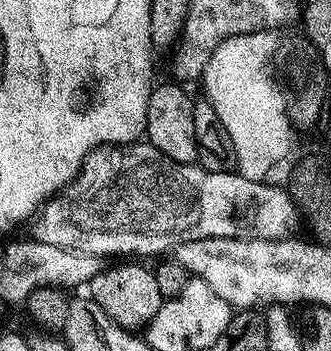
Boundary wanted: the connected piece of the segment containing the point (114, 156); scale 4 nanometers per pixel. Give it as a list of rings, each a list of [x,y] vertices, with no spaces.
[[[133,142],[130,144],[104,144],[100,148],[95,148],[91,154],[86,157],[84,164],[80,168],[73,180],[65,184],[59,191],[52,193],[42,205],[42,214],[44,212],[44,235],[42,240],[50,246],[58,246],[62,250],[71,252],[81,252],[91,256],[107,258],[107,256],[116,256],[112,258],[144,258],[140,256],[156,256],[168,254],[173,250],[179,249],[185,244],[194,242],[200,238],[242,238],[243,240],[286,240],[293,235],[296,228],[296,216],[298,220],[298,209],[295,200],[287,191],[284,192],[274,185],[268,184],[264,180],[251,180],[235,172],[208,172],[201,168],[199,163],[179,164],[166,154],[162,154],[153,144],[147,142]]]

